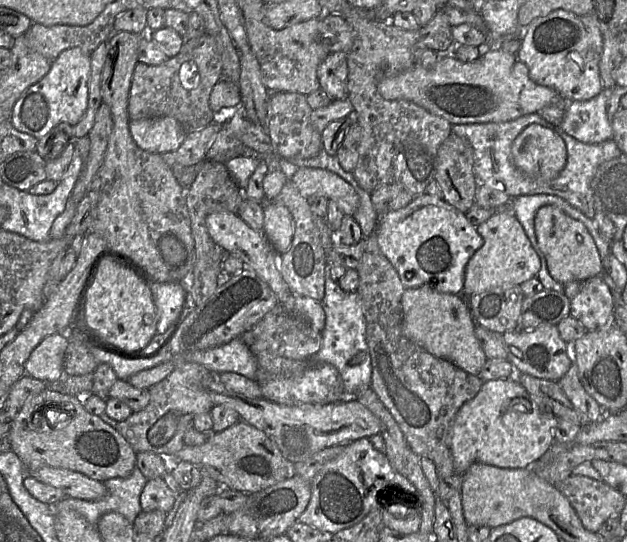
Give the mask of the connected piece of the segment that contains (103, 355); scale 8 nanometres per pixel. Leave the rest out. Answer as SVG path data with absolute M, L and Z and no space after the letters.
M90 346L90 352L98 364L109 364L120 380L128 380L131 375L137 372L152 368L167 360L173 360L172 357L167 356L167 353L159 354L151 358L125 359L92 346Z

